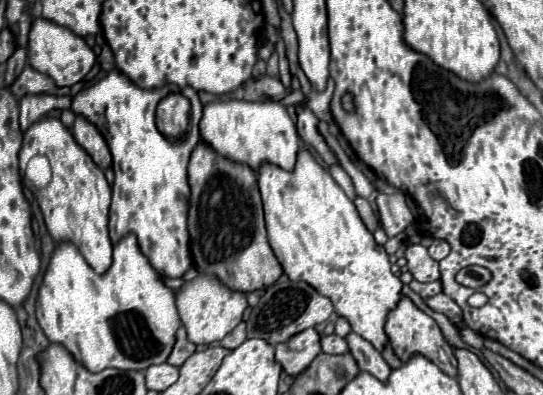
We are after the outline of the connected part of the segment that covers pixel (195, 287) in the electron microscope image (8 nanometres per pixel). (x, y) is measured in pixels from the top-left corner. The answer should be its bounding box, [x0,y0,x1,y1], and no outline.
[176,274,248,344]

